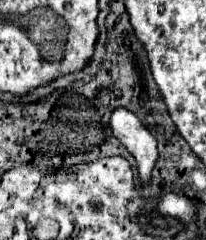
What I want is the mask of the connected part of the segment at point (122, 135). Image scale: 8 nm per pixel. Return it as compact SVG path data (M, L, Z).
M122 106L112 110L110 130L126 146L126 150L136 158L140 180L148 182L150 172L158 158L156 138L148 132L148 128L138 120L138 116L134 112L130 112Z

